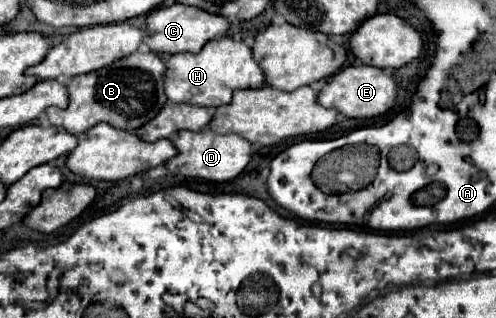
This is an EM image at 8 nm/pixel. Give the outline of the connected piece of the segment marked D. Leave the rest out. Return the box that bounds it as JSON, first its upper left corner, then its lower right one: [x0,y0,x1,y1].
[164,130,250,182]

